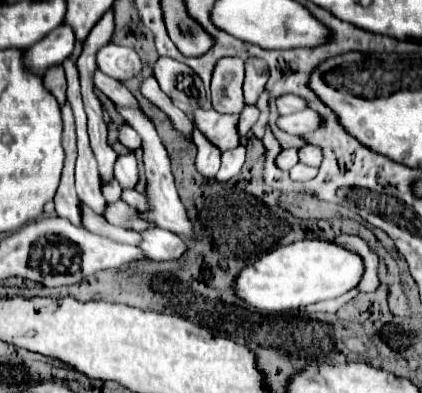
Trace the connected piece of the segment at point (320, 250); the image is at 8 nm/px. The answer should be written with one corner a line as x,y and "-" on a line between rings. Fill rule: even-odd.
303,239
285,247
277,247
257,259
253,265
245,267
235,281
235,289
239,291
239,297
251,307
279,313
339,297
359,285
363,271
365,263
359,253
335,241

